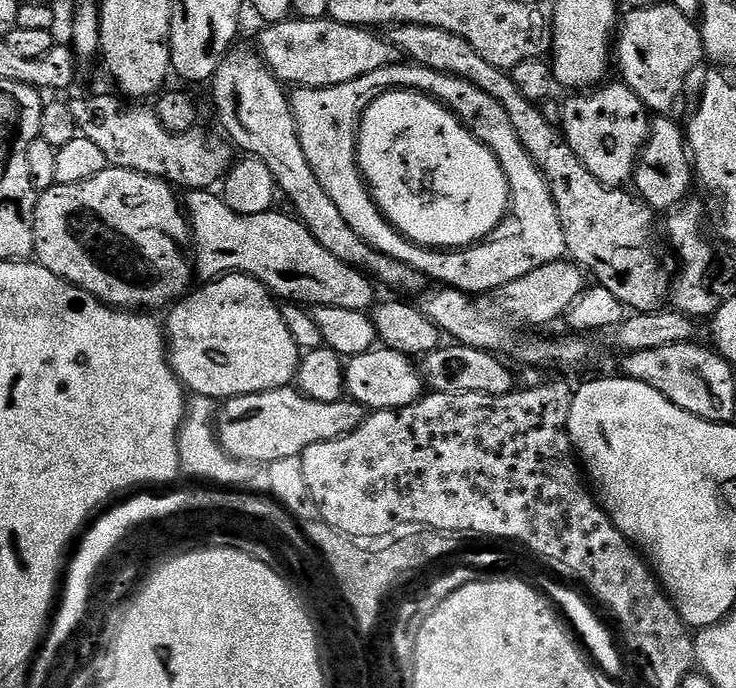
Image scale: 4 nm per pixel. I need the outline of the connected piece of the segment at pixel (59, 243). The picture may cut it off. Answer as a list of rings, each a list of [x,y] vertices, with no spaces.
[[[111,166],[106,170],[102,170],[102,174],[94,174],[94,178],[86,178],[86,182],[78,182],[77,184],[55,183],[51,188],[47,188],[36,197],[36,221],[34,222],[34,234],[36,235],[35,259],[46,270],[58,274],[58,278],[62,278],[71,284],[76,284],[94,298],[98,298],[103,304],[121,310],[156,310],[152,308],[164,307],[164,309],[167,309],[169,306],[175,305],[193,287],[192,280],[194,281],[194,260],[190,255],[190,249],[194,244],[192,226],[185,209],[182,207],[181,197],[179,200],[176,195],[178,195],[177,189],[159,176],[147,176],[134,170]]]

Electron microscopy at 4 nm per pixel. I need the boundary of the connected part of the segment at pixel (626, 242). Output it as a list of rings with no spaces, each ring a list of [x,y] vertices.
[[[393,24],[387,29],[386,39],[398,46],[401,55],[413,65],[432,68],[435,72],[470,82],[470,86],[478,86],[478,90],[490,94],[490,98],[506,110],[526,154],[530,154],[552,191],[564,231],[567,255],[585,273],[592,275],[593,272],[599,287],[610,290],[610,294],[614,294],[614,298],[618,298],[618,302],[633,313],[659,312],[667,305],[664,304],[667,300],[669,303],[674,288],[674,272],[660,257],[656,240],[652,237],[656,232],[657,213],[631,191],[598,182],[598,178],[586,170],[582,158],[570,150],[563,127],[550,122],[542,114],[541,105],[518,90],[511,71],[486,62],[486,58],[482,58],[482,54],[478,54],[466,38],[438,26]]]

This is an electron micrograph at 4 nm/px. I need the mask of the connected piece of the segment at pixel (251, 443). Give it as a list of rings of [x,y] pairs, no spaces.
[[[295,387],[271,388],[269,392],[233,396],[219,405],[216,418],[216,434],[220,437],[220,445],[234,457],[248,464],[267,466],[282,458],[300,457],[310,446],[318,442],[333,440],[339,436],[350,434],[358,426],[362,426],[366,409],[357,400],[345,398],[338,402],[314,402],[310,397]]]

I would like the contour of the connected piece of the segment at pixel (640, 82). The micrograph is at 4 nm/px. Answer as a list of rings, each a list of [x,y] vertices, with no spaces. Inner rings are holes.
[[[657,2],[649,8],[633,8],[623,13],[618,24],[618,35],[614,40],[614,60],[617,65],[620,63],[619,79],[628,84],[630,90],[634,90],[634,94],[638,94],[649,113],[672,118],[677,115],[675,112],[684,100],[684,87],[688,84],[688,75],[700,63],[705,63],[706,53],[697,21],[682,14],[682,10],[678,10],[671,2]]]

